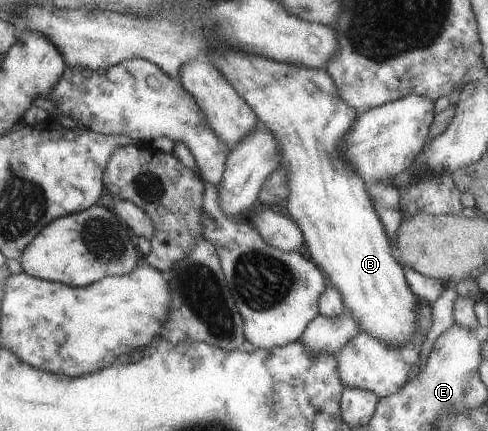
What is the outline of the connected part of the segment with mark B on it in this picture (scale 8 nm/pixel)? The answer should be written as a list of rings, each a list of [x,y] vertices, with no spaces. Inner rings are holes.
[[[212,49],[205,59],[248,105],[257,118],[257,128],[266,129],[276,139],[280,153],[279,166],[286,171],[286,213],[302,233],[310,259],[319,266],[329,285],[342,297],[342,305],[347,313],[354,317],[354,321],[358,321],[360,331],[370,333],[388,345],[402,345],[410,333],[414,333],[414,307],[418,298],[406,284],[403,267],[391,255],[387,236],[364,187],[365,182],[354,173],[342,155],[342,141],[346,141],[350,125],[354,125],[361,113],[340,101],[338,89],[324,69],[270,61],[232,49]]]

